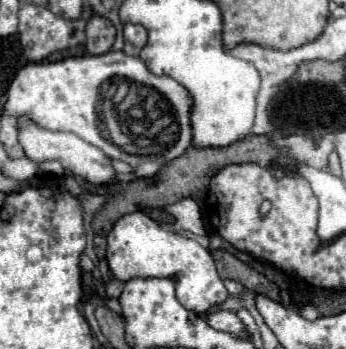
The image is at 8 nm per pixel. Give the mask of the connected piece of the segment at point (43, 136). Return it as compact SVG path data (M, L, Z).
M17 116L17 130L19 130L19 144L25 152L27 158L35 160L35 162L47 162L47 160L57 160L61 162L63 168L71 170L73 174L89 180L91 184L109 184L115 178L115 172L111 168L111 160L95 146L87 144L85 140L81 140L79 136L71 134L71 132L51 132L41 128L39 124L33 124L33 120L29 120L29 116Z

